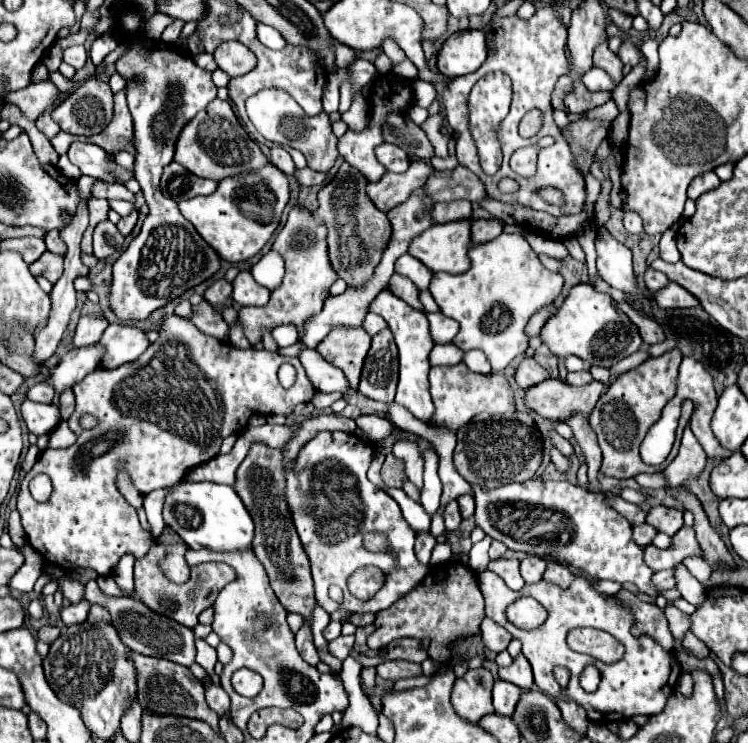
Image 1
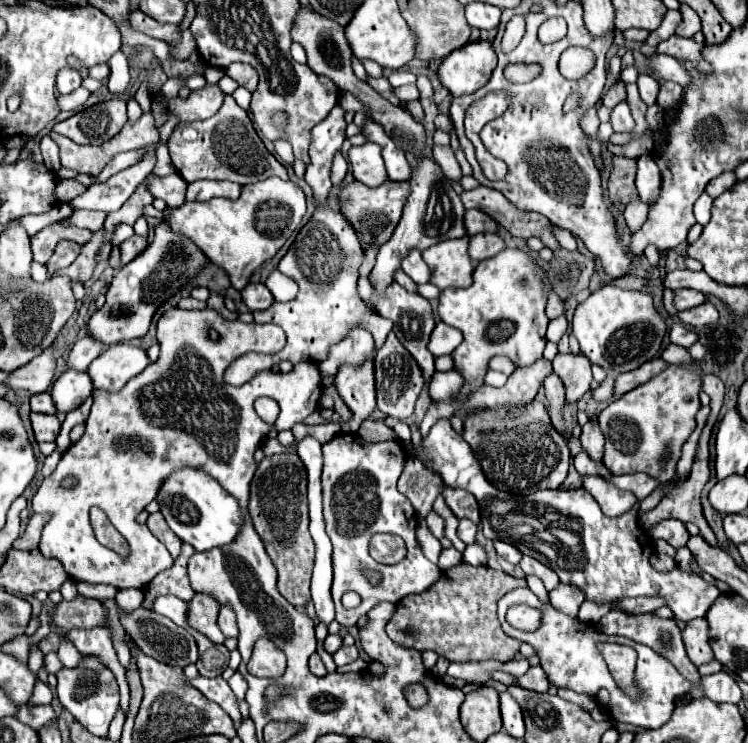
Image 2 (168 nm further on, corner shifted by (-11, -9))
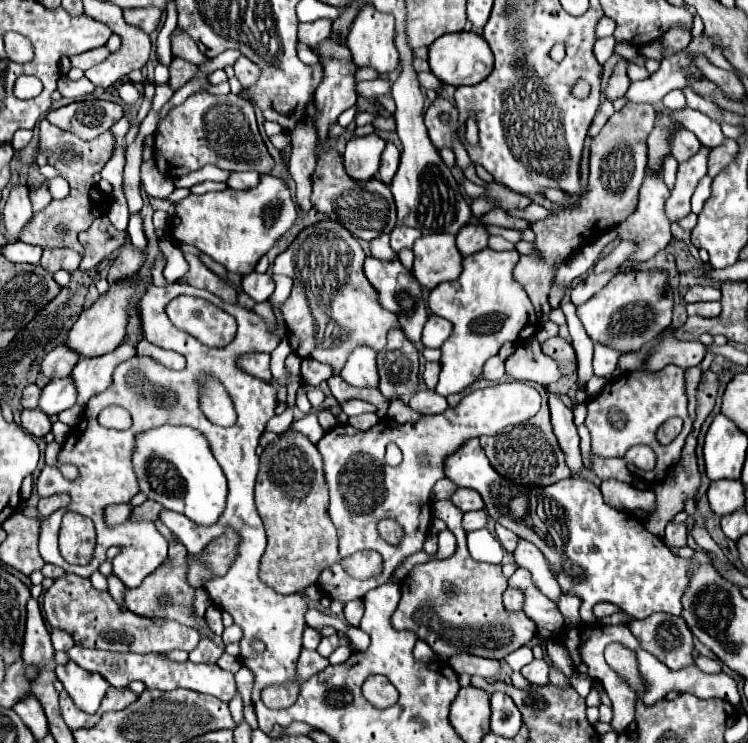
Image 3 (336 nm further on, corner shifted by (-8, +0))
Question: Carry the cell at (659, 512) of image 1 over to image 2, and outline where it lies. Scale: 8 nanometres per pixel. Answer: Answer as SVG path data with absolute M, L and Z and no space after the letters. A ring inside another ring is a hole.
M665 519L657 525L653 525L649 529L649 535L653 539L665 539L667 543L671 543L675 549L683 547L689 539L689 531L685 529L685 523L677 521L677 519Z

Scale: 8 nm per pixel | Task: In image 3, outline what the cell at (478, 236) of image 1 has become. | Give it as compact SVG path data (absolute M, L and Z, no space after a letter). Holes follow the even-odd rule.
M464 226L456 234L456 246L462 256L476 254L488 246L488 232L482 226Z

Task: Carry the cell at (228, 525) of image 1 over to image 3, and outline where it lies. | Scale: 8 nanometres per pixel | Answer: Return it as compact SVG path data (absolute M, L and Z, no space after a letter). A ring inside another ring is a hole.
M166 424L140 432L134 440L132 466L140 492L144 492L150 500L156 500L168 510L186 514L200 526L214 524L220 518L228 494L226 476L222 468L218 468L208 438L200 430Z

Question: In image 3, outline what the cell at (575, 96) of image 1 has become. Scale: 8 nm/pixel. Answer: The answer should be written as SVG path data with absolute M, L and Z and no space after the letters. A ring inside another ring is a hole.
M620 60L620 62L616 64L612 76L610 76L610 82L608 82L606 90L604 90L606 100L614 102L616 98L624 96L626 90L628 90L628 86L630 86L630 78L628 78L628 60Z

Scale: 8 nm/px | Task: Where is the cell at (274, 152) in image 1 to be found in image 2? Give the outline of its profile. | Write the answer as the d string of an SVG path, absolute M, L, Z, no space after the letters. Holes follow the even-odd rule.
M280 139L274 142L274 147L281 159L286 163L292 165L295 157L290 143L288 141Z

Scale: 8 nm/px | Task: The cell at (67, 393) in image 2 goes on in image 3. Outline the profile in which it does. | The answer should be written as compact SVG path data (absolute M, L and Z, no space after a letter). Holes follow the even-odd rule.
M72 378L52 380L42 388L40 410L46 412L46 416L56 418L62 410L68 410L74 404L76 404L76 390Z

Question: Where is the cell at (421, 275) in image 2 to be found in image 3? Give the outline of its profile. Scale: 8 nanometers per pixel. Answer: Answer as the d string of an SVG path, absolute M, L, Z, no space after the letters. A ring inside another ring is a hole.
M396 226L394 232L390 234L390 246L394 252L400 252L402 248L412 248L414 240L420 238L420 230L410 228L410 226Z

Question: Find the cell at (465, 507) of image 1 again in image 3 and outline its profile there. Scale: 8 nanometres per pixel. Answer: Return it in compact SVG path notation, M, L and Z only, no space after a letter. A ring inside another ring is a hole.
M458 488L452 496L452 502L462 510L462 512L470 512L470 510L482 510L484 502L480 500L480 494L476 490L470 488Z

